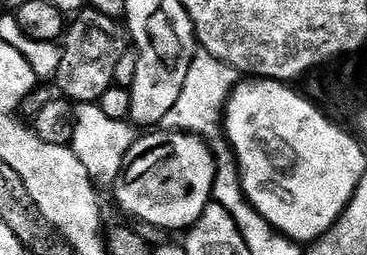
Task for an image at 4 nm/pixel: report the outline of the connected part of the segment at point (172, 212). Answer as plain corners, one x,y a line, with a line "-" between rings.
150,132
153,132
150,136
142,135
134,141
111,191
117,195
118,206
130,212
133,220
142,220
162,230
188,230
211,202
216,176
213,154
200,137
190,132

